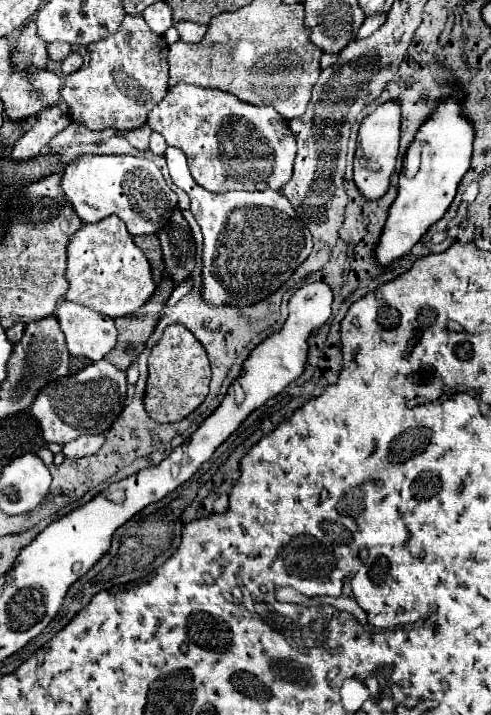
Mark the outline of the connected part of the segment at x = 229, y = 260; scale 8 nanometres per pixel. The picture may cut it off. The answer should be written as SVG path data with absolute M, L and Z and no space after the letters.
M167 148L165 150L167 168L171 174L171 180L175 186L183 188L191 198L191 214L199 222L205 238L203 246L203 296L207 296L213 304L225 304L235 302L239 306L255 304L267 296L271 296L283 282L291 278L295 268L307 260L311 254L313 242L311 232L303 222L297 220L297 212L293 210L291 202L283 198L277 190L263 190L263 192L221 192L211 194L209 190L203 190L197 186L197 182L191 178L191 172L187 168L187 158L183 150L179 148Z

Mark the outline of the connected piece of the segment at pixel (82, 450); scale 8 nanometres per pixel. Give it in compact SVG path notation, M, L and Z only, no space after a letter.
M105 432L103 434L95 434L95 436L79 436L79 438L75 438L75 440L71 440L69 444L65 444L63 446L63 454L67 456L67 458L83 458L83 456L91 456L91 454L95 454L101 446L103 446L103 442L105 442Z

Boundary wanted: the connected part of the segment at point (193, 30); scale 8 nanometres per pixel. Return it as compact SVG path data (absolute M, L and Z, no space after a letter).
M177 22L173 26L177 28L181 42L201 42L207 32L207 26L193 24L193 22Z

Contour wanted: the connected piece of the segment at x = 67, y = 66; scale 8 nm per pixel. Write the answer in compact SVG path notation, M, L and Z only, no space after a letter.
M73 52L73 54L69 54L69 56L61 62L61 70L63 70L63 74L73 74L75 70L81 68L81 64L83 64L83 58Z

